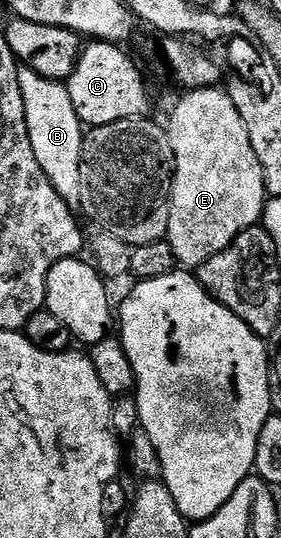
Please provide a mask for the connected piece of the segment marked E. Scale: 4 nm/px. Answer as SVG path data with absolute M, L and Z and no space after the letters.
M207 88L205 90L192 90L183 93L183 95L183 98L175 104L174 111L170 114L170 126L168 125L170 143L174 153L174 180L170 184L170 215L168 216L168 232L166 233L165 241L169 242L175 259L181 265L182 262L186 265L183 267L197 268L203 266L212 256L216 256L216 252L224 252L224 248L228 248L228 244L232 244L232 240L236 240L236 236L240 236L240 232L244 232L248 228L261 223L262 211L264 209L264 183L261 177L258 176L254 176L254 178L230 178L230 126L237 127L239 120L236 104L232 104L230 95L226 93L225 89Z

